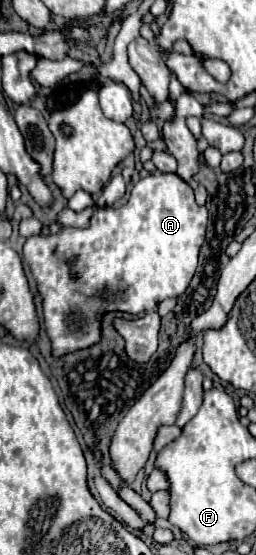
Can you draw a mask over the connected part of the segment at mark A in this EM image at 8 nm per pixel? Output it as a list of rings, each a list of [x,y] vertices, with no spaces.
[[[160,172],[140,178],[124,206],[98,208],[88,228],[60,228],[56,234],[30,236],[24,244],[24,260],[36,278],[42,298],[44,328],[52,342],[52,354],[60,358],[98,344],[102,338],[100,318],[106,312],[142,314],[156,310],[156,304],[166,298],[180,296],[198,266],[198,252],[206,240],[206,224],[208,210],[196,204],[192,188],[178,174]]]

